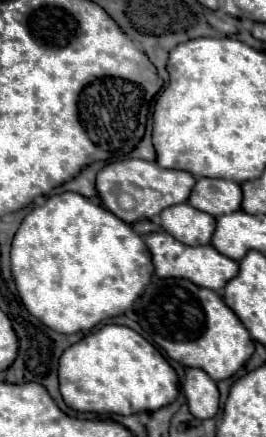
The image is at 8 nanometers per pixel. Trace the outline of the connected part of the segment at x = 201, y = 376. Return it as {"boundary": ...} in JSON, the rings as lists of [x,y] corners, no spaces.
{"boundary":[[[187,369],[183,391],[187,395],[189,411],[197,419],[211,419],[219,411],[219,389],[203,369]]]}

